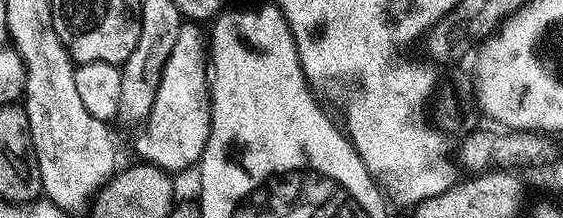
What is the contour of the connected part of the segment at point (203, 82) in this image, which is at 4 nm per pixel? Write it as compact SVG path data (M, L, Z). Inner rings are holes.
M196 23L181 24L178 39L174 42L174 51L170 51L170 59L162 71L162 79L158 87L158 95L154 99L154 107L150 111L145 135L138 147L145 162L156 165L160 169L188 169L199 162L212 126L212 98L210 96L210 65L206 60L206 37L200 34L201 26Z

